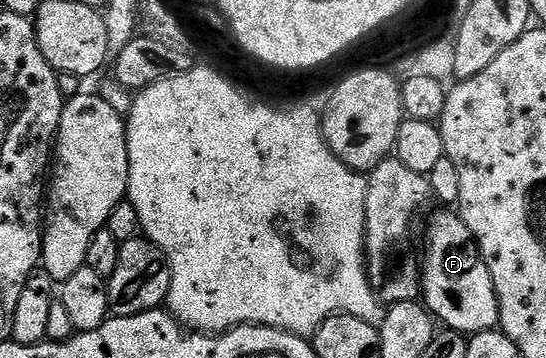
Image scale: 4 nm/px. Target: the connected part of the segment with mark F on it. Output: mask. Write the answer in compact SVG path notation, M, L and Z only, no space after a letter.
M439 210L439 211L443 211L443 212L433 213L431 216L431 221L429 221L427 224L427 256L425 252L425 259L422 261L422 264L421 264L421 271L423 273L423 283L421 285L422 303L425 305L427 311L430 312L431 315L435 317L436 321L438 321L440 325L446 326L452 332L461 332L464 334L474 334L476 332L489 332L489 331L498 329L499 328L499 303L497 302L497 294L495 293L495 287L493 286L493 278L489 274L489 266L485 266L485 262L483 261L482 256L480 256L479 254L479 242L478 240L476 240L475 235L473 235L471 231L469 230L469 226L465 226L465 222L463 221L463 219L460 218L458 211L455 211L455 210Z

